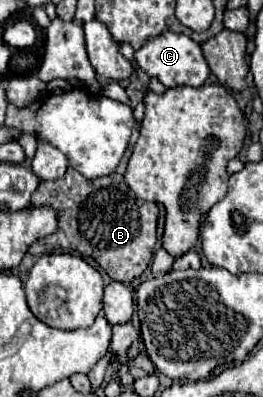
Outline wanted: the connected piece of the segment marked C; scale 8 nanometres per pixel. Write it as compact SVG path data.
M166 31L162 35L158 35L158 37L146 39L142 43L142 47L134 51L134 59L136 59L140 69L144 69L150 77L156 77L164 87L178 87L178 85L200 87L210 75L210 69L206 65L206 59L202 57L200 45L194 43L184 33Z

